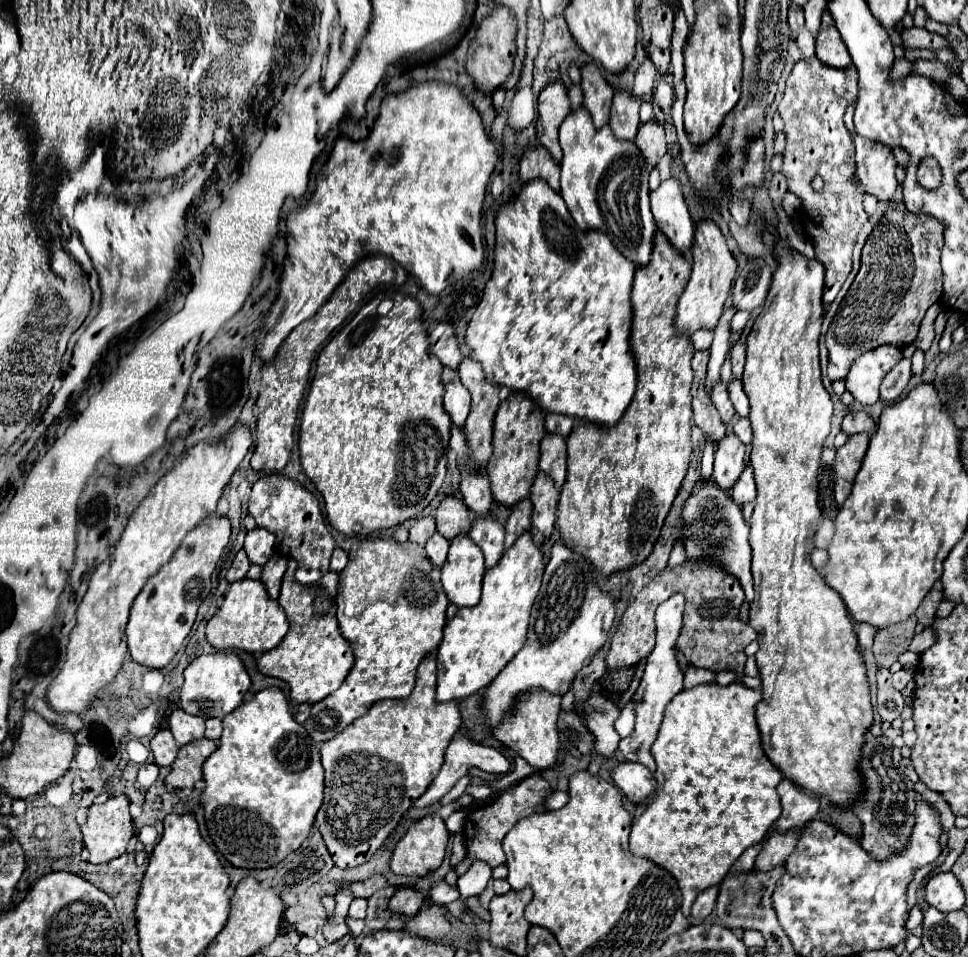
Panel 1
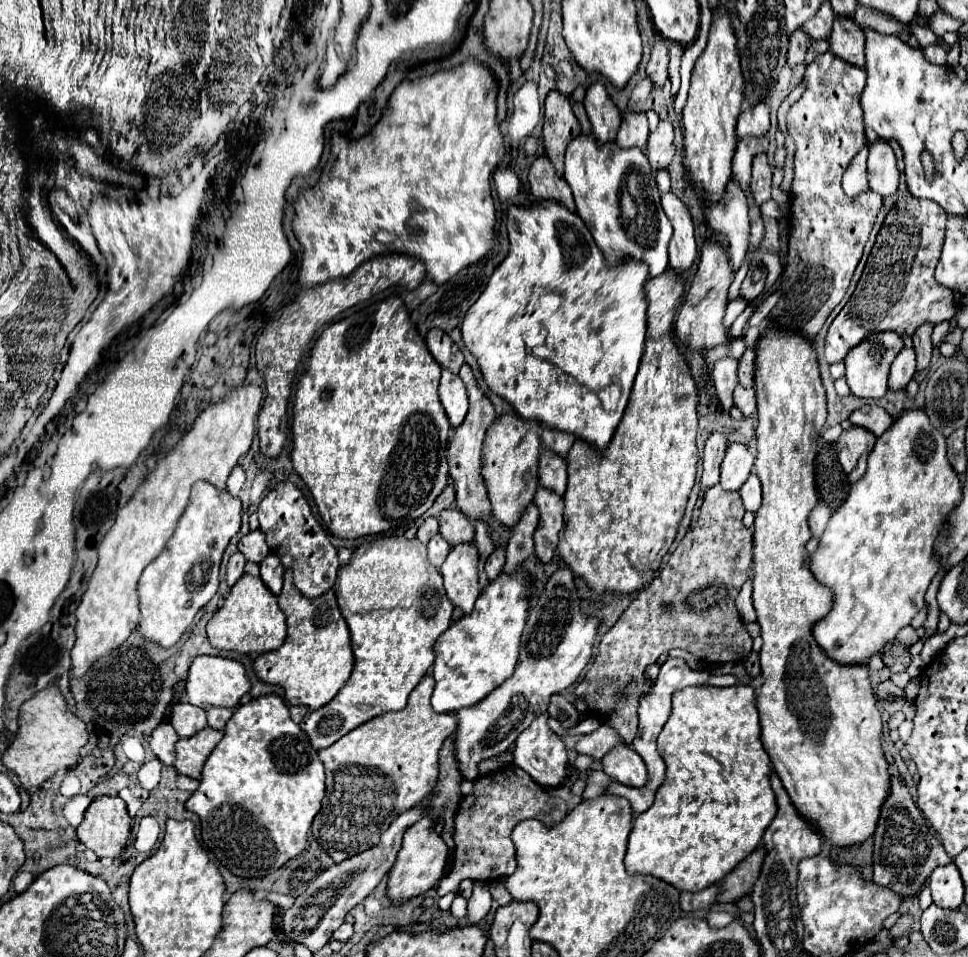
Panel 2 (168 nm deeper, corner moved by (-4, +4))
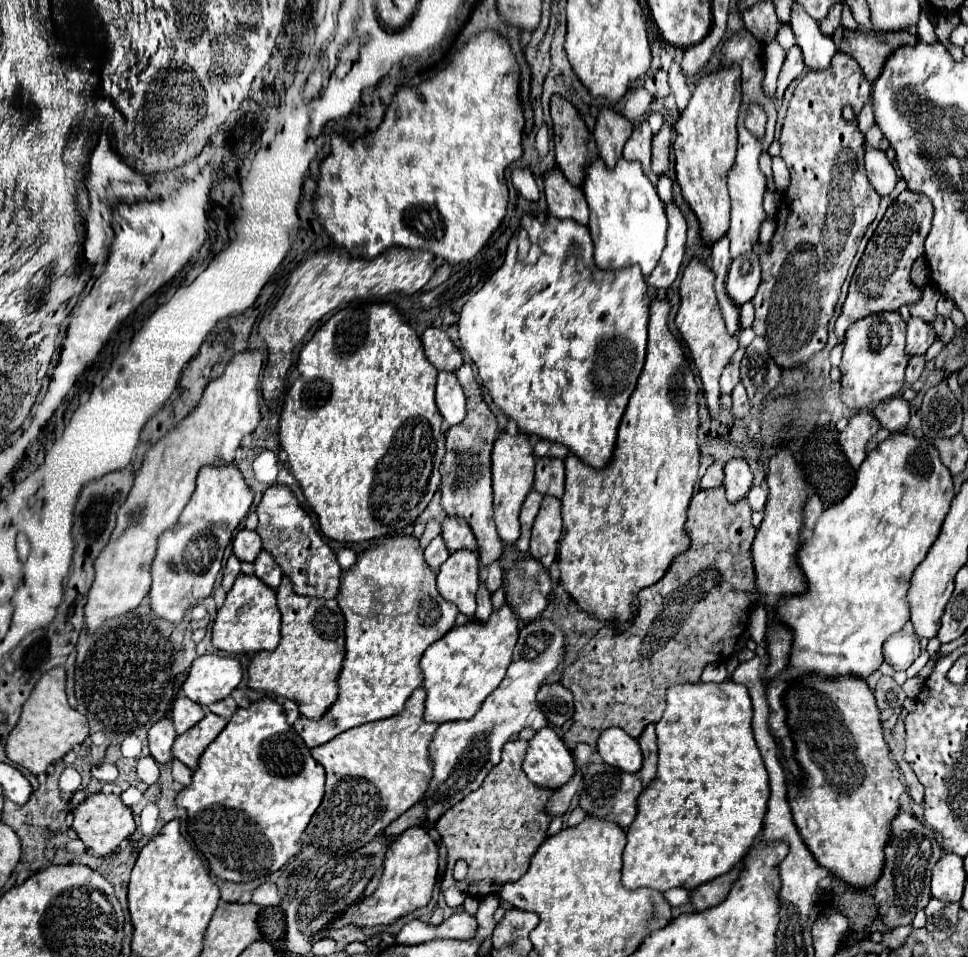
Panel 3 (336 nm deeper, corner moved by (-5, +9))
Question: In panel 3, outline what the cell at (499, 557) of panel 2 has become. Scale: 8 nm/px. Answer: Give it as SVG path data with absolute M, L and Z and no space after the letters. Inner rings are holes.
M498 562L490 564L490 568L482 568L480 570L480 582L484 582L484 586L488 588L490 594L494 594L500 586L502 586L502 568Z

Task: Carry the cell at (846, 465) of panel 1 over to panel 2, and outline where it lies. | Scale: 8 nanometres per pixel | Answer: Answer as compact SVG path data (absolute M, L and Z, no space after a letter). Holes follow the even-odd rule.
M851 427L849 431L843 431L839 443L837 443L837 453L839 453L839 463L845 473L851 473L851 469L857 465L859 457L863 453L869 453L875 445L875 435L869 433L863 427Z

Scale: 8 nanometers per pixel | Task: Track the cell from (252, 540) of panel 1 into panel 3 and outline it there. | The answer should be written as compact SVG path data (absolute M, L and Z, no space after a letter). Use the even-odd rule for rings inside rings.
M240 530L232 542L234 554L240 562L254 562L256 556L262 552L260 536L252 530Z

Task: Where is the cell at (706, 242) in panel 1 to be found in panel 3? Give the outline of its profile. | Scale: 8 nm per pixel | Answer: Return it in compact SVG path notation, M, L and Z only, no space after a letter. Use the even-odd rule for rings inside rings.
M692 260L680 280L680 308L676 314L676 328L680 330L682 338L686 340L692 360L700 372L702 386L704 386L704 396L706 396L706 406L712 418L718 418L720 414L720 386L718 378L722 368L728 364L730 356L738 348L738 340L728 334L722 312L718 312L718 300L714 296L714 272L710 272L708 266L704 266L698 260Z

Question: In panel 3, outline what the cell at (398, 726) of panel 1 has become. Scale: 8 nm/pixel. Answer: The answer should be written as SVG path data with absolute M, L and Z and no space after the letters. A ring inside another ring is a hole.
M418 688L406 700L406 706L398 716L350 728L338 734L334 740L312 748L312 758L326 770L326 794L306 828L306 840L320 852L328 856L344 856L366 846L376 834L382 832L382 828L386 828L422 798L426 792L426 780L430 780L430 760L426 760L426 748L430 744L430 736L434 736L434 728L438 726L422 720L424 698L426 694Z

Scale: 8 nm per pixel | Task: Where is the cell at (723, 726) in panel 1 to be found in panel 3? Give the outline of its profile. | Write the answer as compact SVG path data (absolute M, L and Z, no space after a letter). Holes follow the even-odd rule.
M722 682L722 684L676 684L670 686L666 690L666 710L660 718L660 722L656 724L656 736L658 736L658 772L656 778L650 782L650 786L646 786L646 790L642 790L642 794L638 796L638 814L634 818L634 822L628 826L626 830L626 850L624 850L624 868L622 868L622 884L628 890L638 890L638 888L654 888L654 890L670 890L670 888L686 888L686 890L694 890L704 882L710 882L726 872L730 872L740 860L742 856L750 850L750 846L754 844L754 840L758 838L758 834L762 832L762 822L764 822L764 814L766 814L766 804L768 804L768 796L770 796L770 788L768 788L768 772L764 768L764 762L760 758L754 734L752 734L752 704L750 704L750 696L748 690L742 684L736 682Z

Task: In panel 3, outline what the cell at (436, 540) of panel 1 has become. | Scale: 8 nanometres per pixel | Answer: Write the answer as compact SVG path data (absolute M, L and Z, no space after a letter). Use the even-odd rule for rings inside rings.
M442 536L434 538L434 540L428 544L428 548L424 550L424 558L426 558L428 566L432 568L432 572L438 572L440 566L446 562L448 556L450 556L450 552L446 550L446 546L444 546L444 542L442 542Z

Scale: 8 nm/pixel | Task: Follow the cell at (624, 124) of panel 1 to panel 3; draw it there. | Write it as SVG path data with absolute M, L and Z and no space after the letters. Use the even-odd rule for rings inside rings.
M640 122L630 140L624 144L624 158L632 162L640 162L646 176L650 176L650 144L652 144L652 130L648 122Z

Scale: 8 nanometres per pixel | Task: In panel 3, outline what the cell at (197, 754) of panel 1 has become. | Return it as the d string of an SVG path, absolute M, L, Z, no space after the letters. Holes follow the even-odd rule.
M208 712L196 726L192 726L188 732L176 738L172 746L174 758L184 762L190 770L196 770L202 752L214 742L214 738L224 730L226 724L228 724L226 718Z

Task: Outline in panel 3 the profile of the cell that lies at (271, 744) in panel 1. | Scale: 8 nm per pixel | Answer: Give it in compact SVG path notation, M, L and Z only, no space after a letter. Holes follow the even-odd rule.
M262 698L260 702L250 704L250 708L238 708L234 712L234 716L230 718L228 726L218 734L218 738L202 754L200 766L192 774L192 784L178 792L176 804L178 804L178 808L184 808L188 812L188 836L192 838L194 846L198 848L198 852L208 860L208 866L210 866L212 874L222 878L222 880L228 880L228 882L250 882L254 878L264 878L264 876L280 870L294 854L300 852L300 848L302 848L302 834L304 834L312 814L320 806L322 796L324 796L324 768L310 756L310 750L306 748L302 738L286 722L284 708L278 702L274 702L272 698Z

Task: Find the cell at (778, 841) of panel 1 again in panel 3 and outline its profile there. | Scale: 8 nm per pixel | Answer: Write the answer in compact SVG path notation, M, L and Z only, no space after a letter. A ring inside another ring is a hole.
M736 866L734 870L730 870L728 874L722 874L706 884L702 884L700 888L692 890L690 894L690 902L694 906L694 910L706 910L718 902L722 902L726 898L726 894L730 892L730 884L734 882L734 878L738 876L740 868Z

